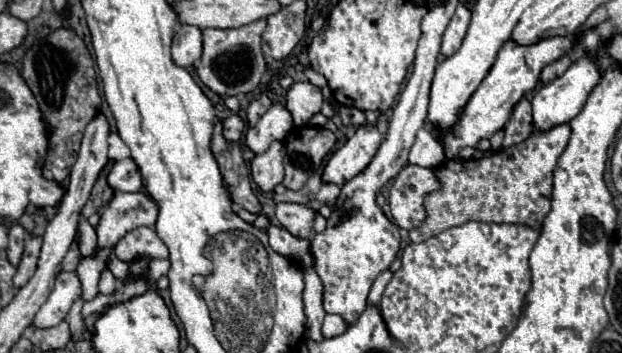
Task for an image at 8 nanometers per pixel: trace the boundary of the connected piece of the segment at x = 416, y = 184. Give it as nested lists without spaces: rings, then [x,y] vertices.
[[[414,164],[404,166],[404,170],[396,176],[388,198],[394,222],[404,230],[418,228],[426,218],[424,196],[438,188],[440,180],[436,170]]]

